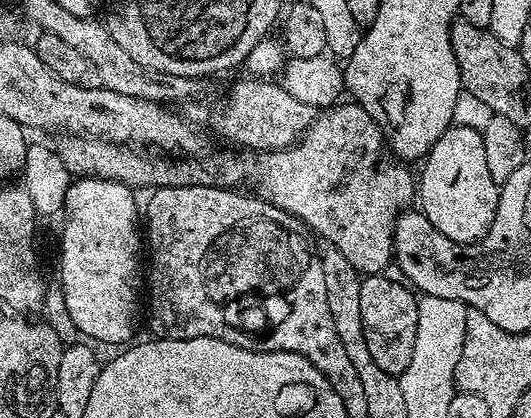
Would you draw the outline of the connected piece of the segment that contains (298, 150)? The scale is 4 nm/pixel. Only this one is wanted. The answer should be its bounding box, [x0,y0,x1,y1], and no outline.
[57,102,415,274]

